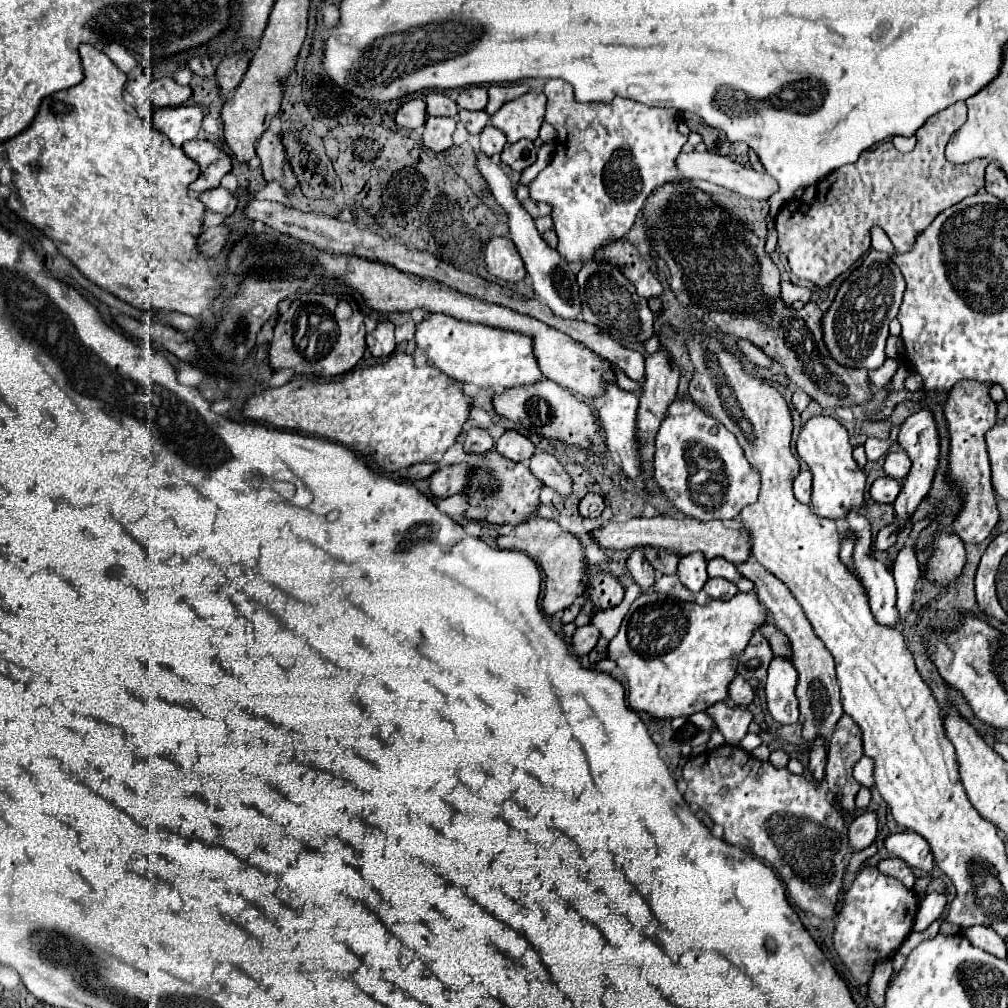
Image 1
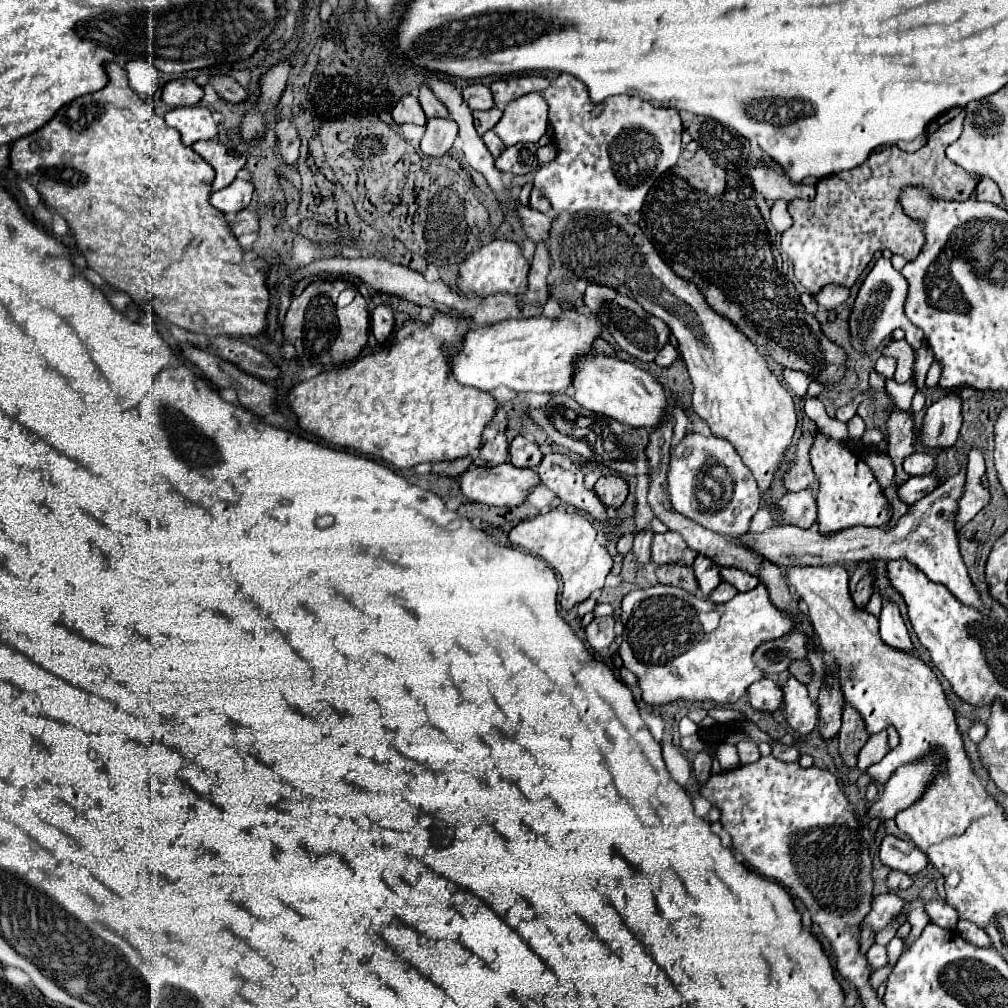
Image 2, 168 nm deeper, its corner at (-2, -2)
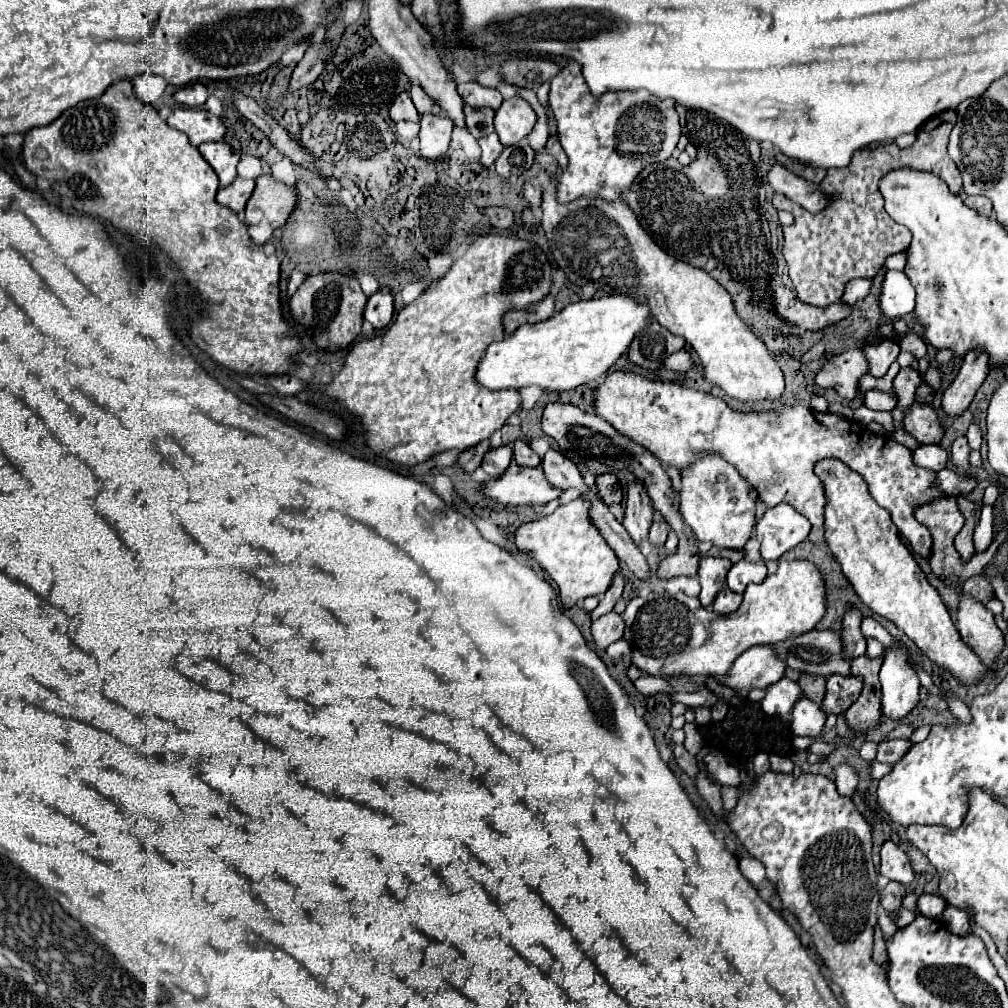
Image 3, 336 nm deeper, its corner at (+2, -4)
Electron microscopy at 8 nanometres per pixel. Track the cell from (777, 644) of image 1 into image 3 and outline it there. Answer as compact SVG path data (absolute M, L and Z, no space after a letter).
M801 674L801 678L797 680L797 684L799 684L799 688L803 690L803 694L805 694L809 700L821 704L821 700L823 700L823 696L825 696L825 680L827 680L827 678L823 678L823 676L815 676L815 678L813 678L811 674Z

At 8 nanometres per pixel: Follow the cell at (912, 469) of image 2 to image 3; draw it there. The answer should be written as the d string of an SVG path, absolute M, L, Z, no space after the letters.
M921 444L921 446L913 452L913 462L915 462L917 466L929 468L929 470L933 470L933 472L943 470L943 468L947 466L947 460L949 460L947 452L945 452L941 446L937 446L937 444L929 444L929 446Z

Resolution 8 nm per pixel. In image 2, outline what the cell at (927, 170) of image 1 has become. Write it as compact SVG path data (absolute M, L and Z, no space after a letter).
M951 108L939 114L927 126L927 144L909 154L897 146L887 146L873 152L861 166L845 170L817 182L815 200L789 202L793 226L783 232L781 248L793 260L795 278L811 292L821 292L827 284L853 286L863 274L875 252L891 250L907 260L917 258L923 246L921 226L911 220L899 206L899 188L913 184L929 188L939 200L967 200L971 198L977 178L945 156L945 148L961 136L963 108Z

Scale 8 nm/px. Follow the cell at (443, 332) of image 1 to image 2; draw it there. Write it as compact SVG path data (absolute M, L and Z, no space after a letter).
M569 308L557 318L523 318L505 320L497 326L473 328L463 338L463 346L453 354L453 374L463 386L477 390L493 390L507 386L517 392L551 392L557 394L571 386L575 362L585 354L593 354L595 340L601 338L603 326L599 314Z

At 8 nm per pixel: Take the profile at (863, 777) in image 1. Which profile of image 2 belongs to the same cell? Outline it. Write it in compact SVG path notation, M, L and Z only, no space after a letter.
M877 732L873 736L869 736L867 744L863 746L861 754L859 754L859 770L865 772L867 766L879 762L887 752L889 752L889 740L887 740L887 732Z

